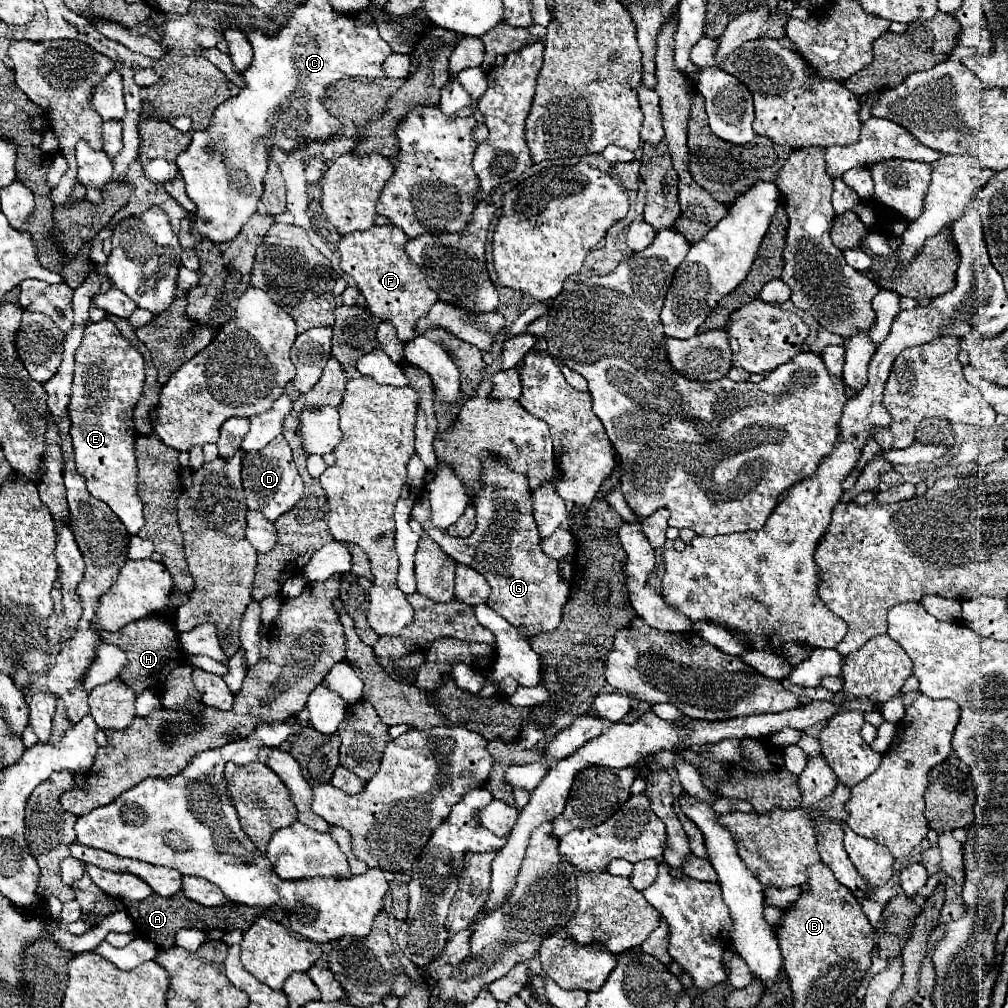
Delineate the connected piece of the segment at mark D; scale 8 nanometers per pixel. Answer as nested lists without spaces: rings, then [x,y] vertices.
[[[282,434],[276,436],[266,448],[244,454],[242,486],[244,486],[244,494],[246,494],[246,506],[250,510],[260,510],[270,522],[274,522],[278,516],[290,512],[298,504],[298,500],[302,500],[304,482],[292,460],[290,446]]]

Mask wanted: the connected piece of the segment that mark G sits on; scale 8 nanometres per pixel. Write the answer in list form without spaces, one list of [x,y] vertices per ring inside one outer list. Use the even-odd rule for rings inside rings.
[[[484,456],[482,480],[484,480],[484,488],[480,490],[480,496],[474,500],[476,520],[478,520],[476,530],[464,539],[453,537],[446,530],[439,528],[428,528],[428,534],[440,544],[440,548],[448,556],[452,556],[456,562],[472,566],[476,572],[480,572],[488,580],[488,584],[492,586],[488,606],[492,610],[496,610],[510,624],[524,626],[528,632],[550,632],[560,624],[562,606],[568,600],[568,584],[558,576],[556,560],[548,558],[540,548],[540,536],[538,536],[534,516],[532,516],[530,486],[526,484],[526,476],[510,472],[504,464],[500,464],[498,458]]]

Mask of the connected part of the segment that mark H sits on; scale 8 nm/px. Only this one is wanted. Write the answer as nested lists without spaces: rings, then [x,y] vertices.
[[[146,618],[128,624],[126,628],[118,632],[100,632],[102,642],[110,642],[118,648],[122,648],[128,656],[128,664],[122,668],[120,676],[126,680],[126,684],[140,694],[144,688],[156,688],[162,690],[162,684],[166,680],[166,674],[172,672],[178,664],[184,664],[188,658],[182,652],[180,640],[178,640],[178,630],[174,624],[166,624],[160,618]]]

